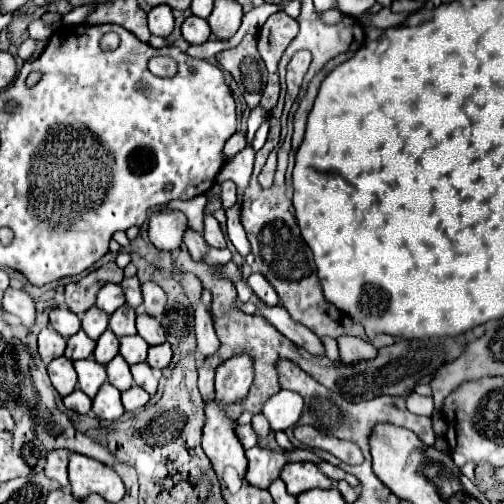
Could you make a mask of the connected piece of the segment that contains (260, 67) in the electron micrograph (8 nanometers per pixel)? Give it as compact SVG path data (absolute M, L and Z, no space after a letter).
M246 34L236 48L218 52L216 62L222 70L226 70L234 76L248 108L254 110L258 106L262 90L264 90L264 74L268 74L262 58L256 50L256 36Z

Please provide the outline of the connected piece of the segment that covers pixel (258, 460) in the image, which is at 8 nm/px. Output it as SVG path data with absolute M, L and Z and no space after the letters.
M254 446L252 460L250 460L250 466L246 472L246 482L250 486L266 490L268 484L272 484L272 480L280 478L280 472L282 472L284 464L288 462L288 458L310 460L310 456L312 456L312 452L304 452L304 450L294 450L292 454L286 454L286 452L272 452L264 446Z

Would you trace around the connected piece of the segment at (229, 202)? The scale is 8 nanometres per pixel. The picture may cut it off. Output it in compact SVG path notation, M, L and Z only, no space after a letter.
M226 180L220 186L222 186L222 206L224 210L228 210L236 204L236 184L232 180Z

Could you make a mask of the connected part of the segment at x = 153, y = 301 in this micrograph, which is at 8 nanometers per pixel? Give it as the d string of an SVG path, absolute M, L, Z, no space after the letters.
M144 282L142 294L144 294L144 308L150 316L160 316L166 310L166 294L158 284Z

